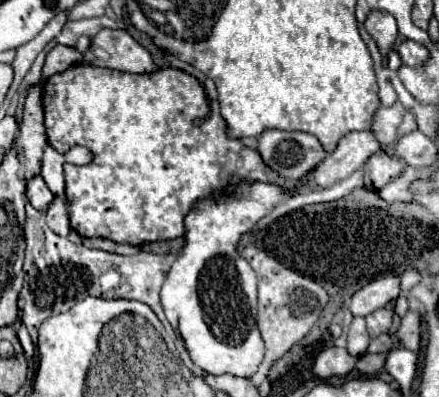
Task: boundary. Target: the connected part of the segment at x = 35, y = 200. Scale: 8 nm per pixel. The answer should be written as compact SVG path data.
M34 176L32 180L28 180L28 184L26 184L26 196L28 196L28 202L36 210L42 210L42 212L46 212L50 200L54 198L54 194L46 188L42 176Z

